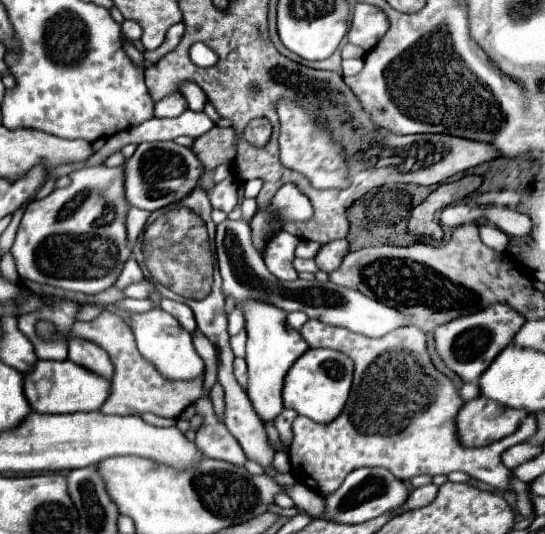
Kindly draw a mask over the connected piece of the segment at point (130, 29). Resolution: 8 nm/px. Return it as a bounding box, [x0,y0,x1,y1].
[121,20,141,40]

